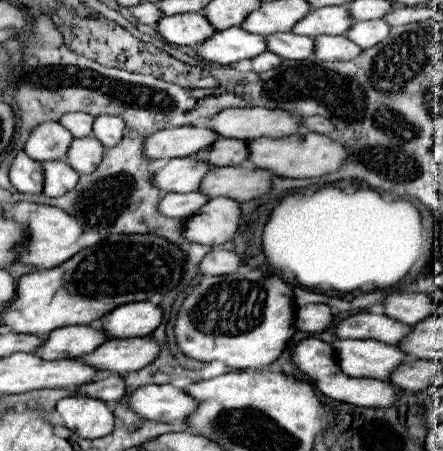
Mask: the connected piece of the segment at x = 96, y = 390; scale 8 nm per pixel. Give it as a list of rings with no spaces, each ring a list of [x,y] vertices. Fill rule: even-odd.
[[[111,374],[111,376],[97,378],[89,384],[81,384],[81,388],[75,388],[75,392],[81,396],[103,400],[109,404],[109,402],[119,402],[125,396],[125,384],[123,384],[121,376]]]

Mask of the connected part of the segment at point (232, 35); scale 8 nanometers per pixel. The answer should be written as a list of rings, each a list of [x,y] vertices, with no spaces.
[[[227,28],[223,32],[215,32],[209,40],[197,46],[197,54],[215,64],[235,64],[245,58],[255,58],[265,52],[265,38],[259,34],[245,32],[243,28]]]

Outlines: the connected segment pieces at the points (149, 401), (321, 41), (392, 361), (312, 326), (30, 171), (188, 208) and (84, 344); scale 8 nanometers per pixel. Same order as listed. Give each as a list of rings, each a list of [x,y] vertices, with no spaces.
[[[149,384],[129,394],[127,406],[145,420],[173,422],[173,420],[185,420],[197,408],[197,402],[171,384],[163,386]]]
[[[317,36],[317,38],[313,38],[313,42],[315,42],[313,56],[321,62],[353,60],[353,56],[357,56],[361,52],[361,48],[357,44],[353,44],[351,40],[347,40],[345,36]]]
[[[335,340],[331,346],[341,372],[351,378],[387,380],[393,368],[405,360],[405,354],[397,346],[377,340]]]
[[[307,304],[299,306],[295,312],[295,326],[303,332],[321,332],[331,324],[331,310],[327,304]]]
[[[21,150],[9,166],[9,180],[19,192],[39,194],[43,192],[43,166]]]
[[[189,192],[189,194],[165,194],[161,202],[157,204],[159,212],[167,218],[179,218],[185,220],[191,214],[195,214],[209,198],[201,192]]]
[[[65,326],[53,330],[35,354],[43,360],[79,358],[93,352],[105,340],[107,336],[97,326]]]

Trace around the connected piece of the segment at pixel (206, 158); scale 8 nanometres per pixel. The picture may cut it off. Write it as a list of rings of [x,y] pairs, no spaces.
[[[217,138],[209,148],[195,152],[193,156],[211,166],[237,166],[247,162],[247,154],[247,142]]]

